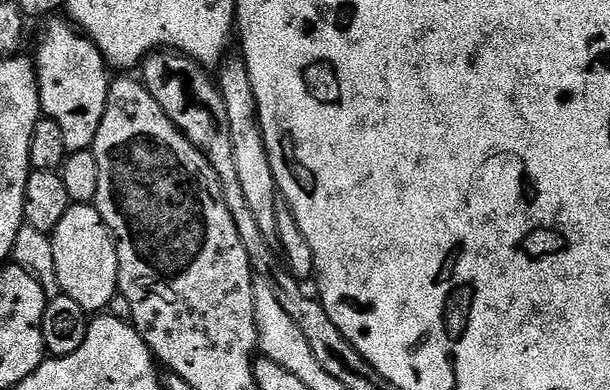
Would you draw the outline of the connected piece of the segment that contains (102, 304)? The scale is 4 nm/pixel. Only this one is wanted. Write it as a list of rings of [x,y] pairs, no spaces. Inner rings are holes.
[[[72,204],[50,235],[54,246],[54,270],[58,270],[61,293],[74,298],[74,302],[78,302],[86,313],[103,313],[110,298],[118,294],[120,283],[116,242],[96,207],[92,204]]]

